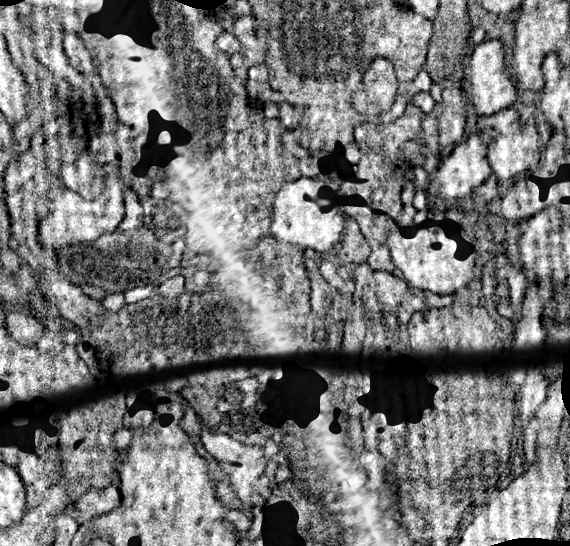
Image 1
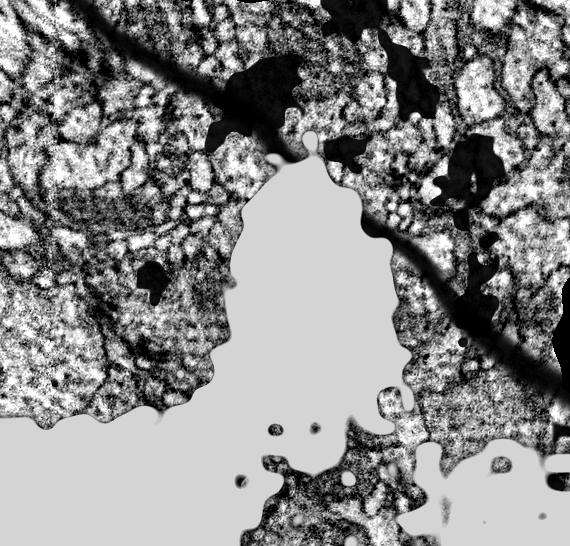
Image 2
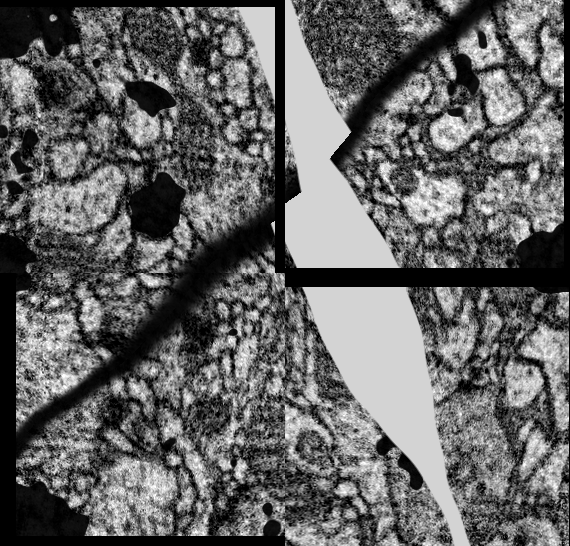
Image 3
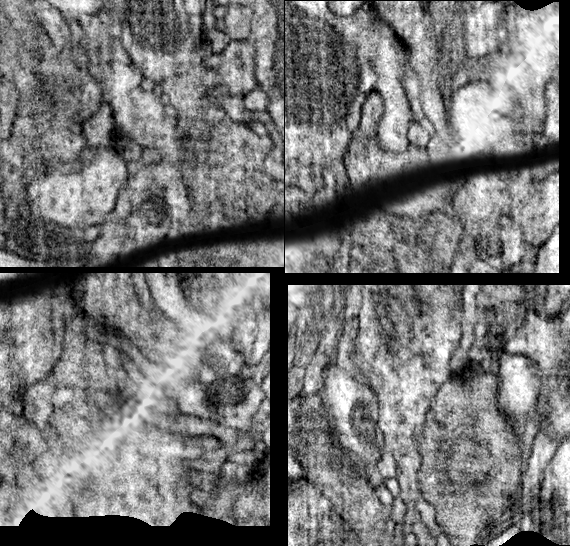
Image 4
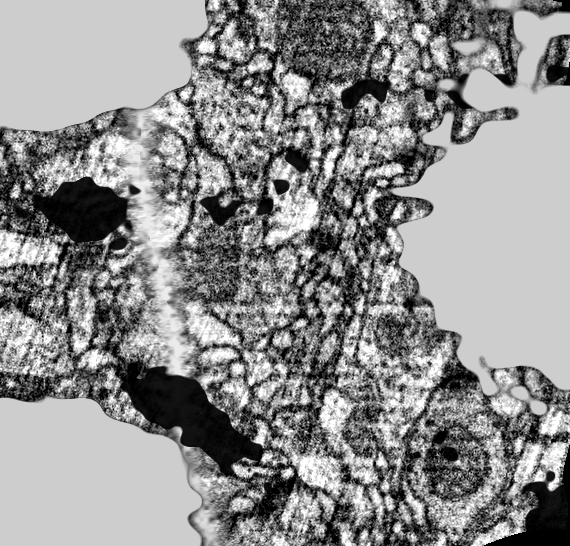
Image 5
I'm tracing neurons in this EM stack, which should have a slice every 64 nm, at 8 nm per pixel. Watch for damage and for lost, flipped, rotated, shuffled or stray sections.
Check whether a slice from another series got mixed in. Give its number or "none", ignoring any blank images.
none

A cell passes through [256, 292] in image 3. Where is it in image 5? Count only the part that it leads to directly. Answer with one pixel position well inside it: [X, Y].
[224, 260]

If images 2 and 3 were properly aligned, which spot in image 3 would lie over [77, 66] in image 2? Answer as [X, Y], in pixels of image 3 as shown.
[57, 99]

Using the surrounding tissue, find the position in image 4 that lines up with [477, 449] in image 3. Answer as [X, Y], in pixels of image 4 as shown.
[484, 442]

